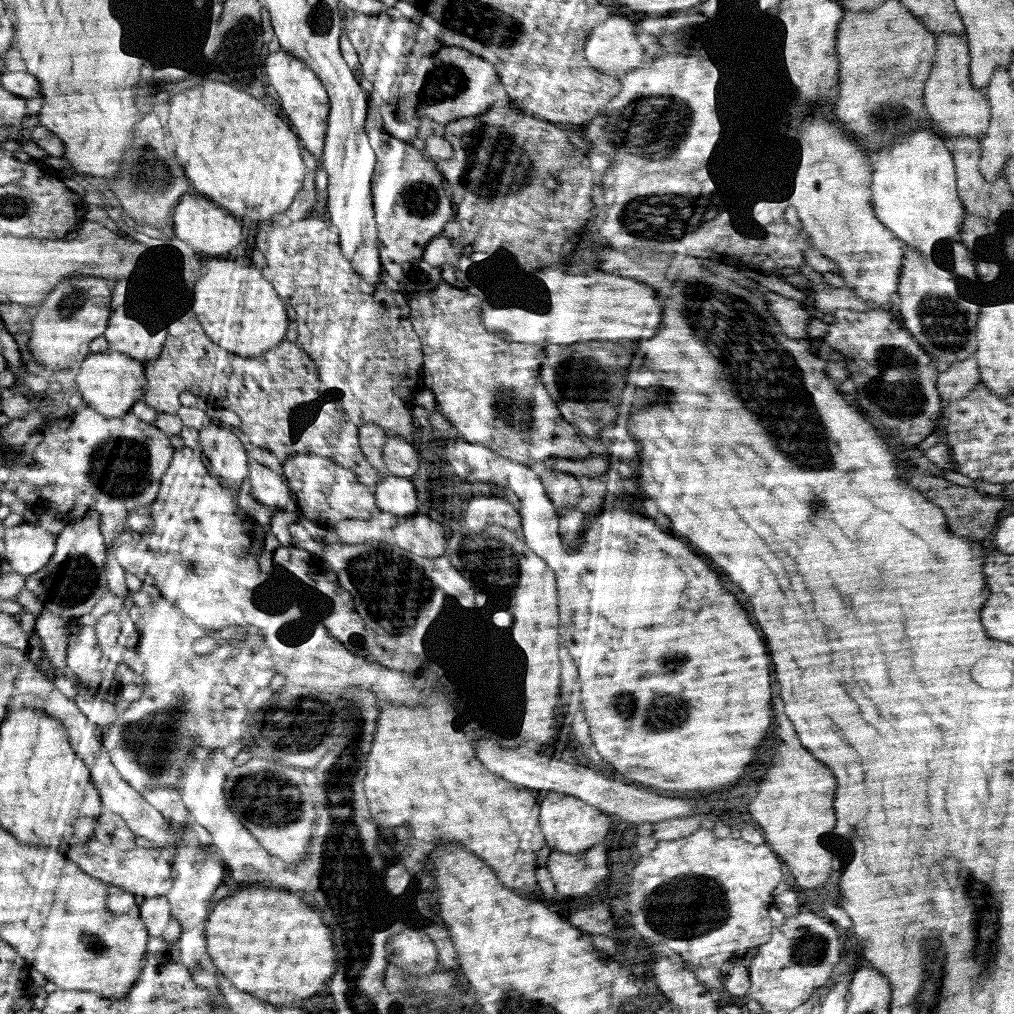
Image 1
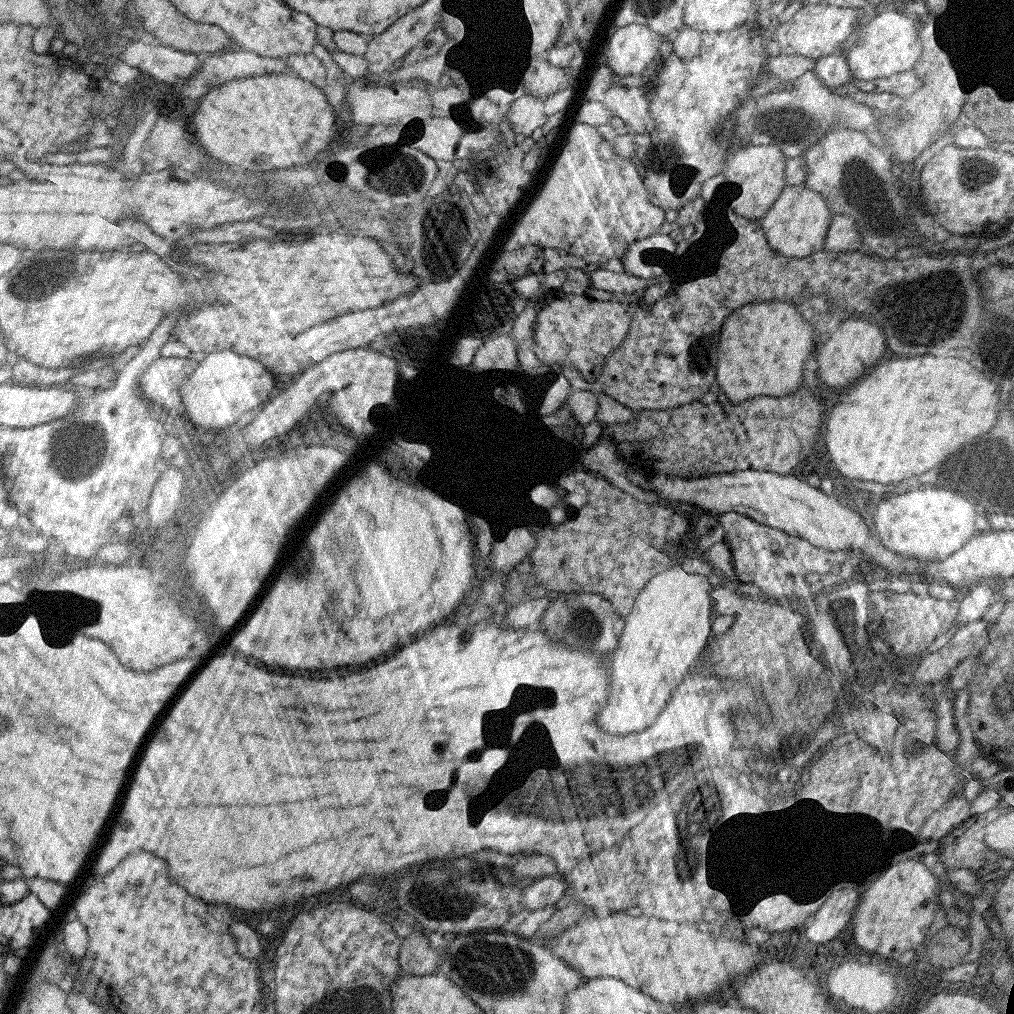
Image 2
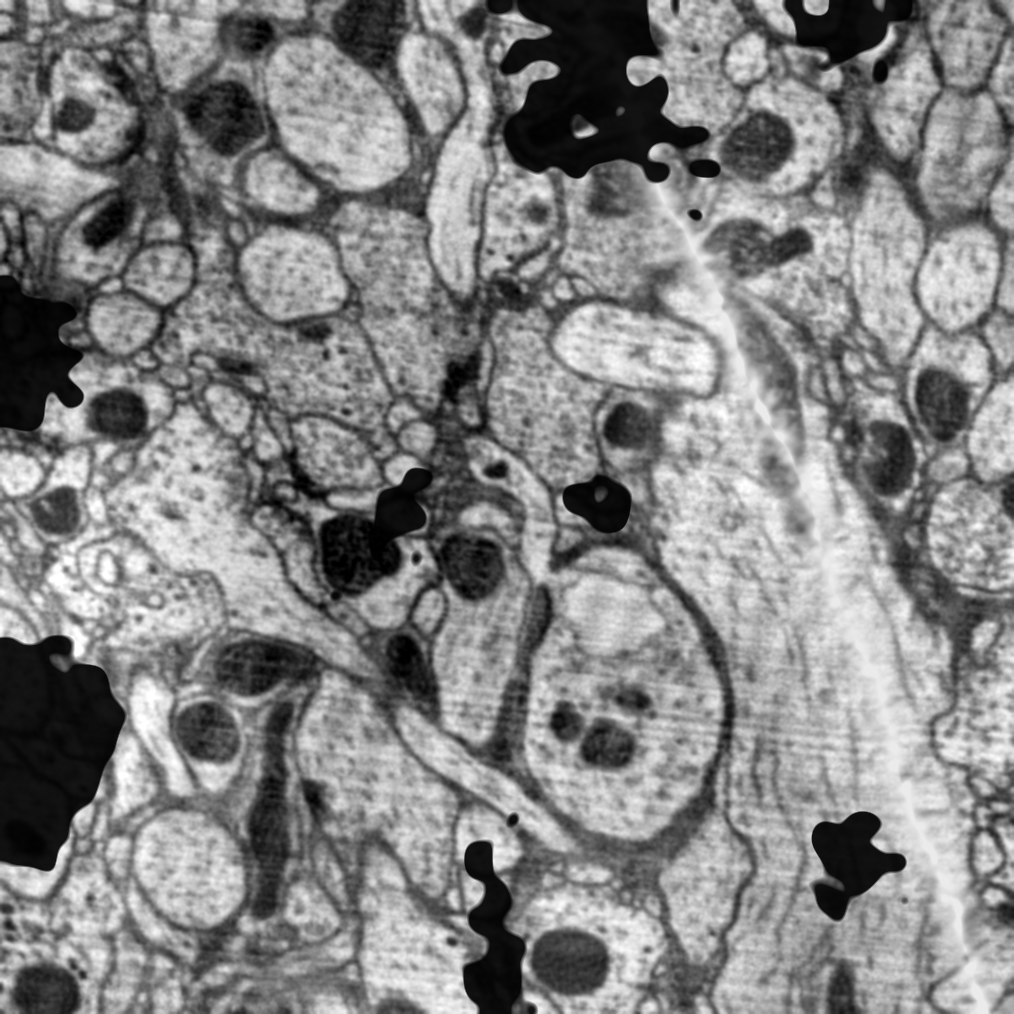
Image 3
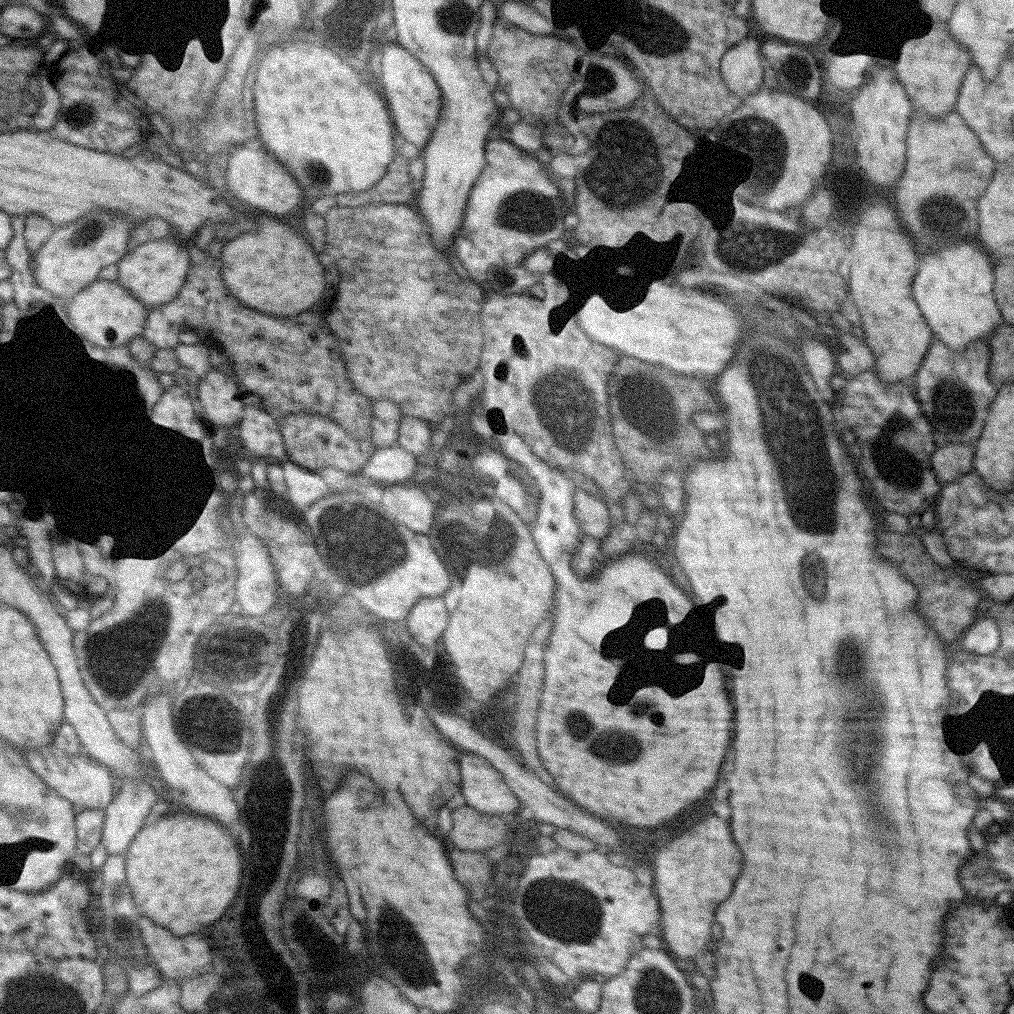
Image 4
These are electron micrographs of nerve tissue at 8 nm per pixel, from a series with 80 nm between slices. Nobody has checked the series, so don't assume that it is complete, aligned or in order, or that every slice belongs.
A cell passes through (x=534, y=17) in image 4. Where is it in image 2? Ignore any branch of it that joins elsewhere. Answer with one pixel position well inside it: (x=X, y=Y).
(x=972, y=607)

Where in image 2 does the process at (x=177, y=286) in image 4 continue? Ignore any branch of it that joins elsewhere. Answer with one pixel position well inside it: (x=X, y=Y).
(x=797, y=224)

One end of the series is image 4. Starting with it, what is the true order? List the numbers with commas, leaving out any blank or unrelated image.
4, 1, 3, 2

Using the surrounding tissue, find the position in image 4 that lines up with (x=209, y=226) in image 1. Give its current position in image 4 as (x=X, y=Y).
(x=268, y=179)

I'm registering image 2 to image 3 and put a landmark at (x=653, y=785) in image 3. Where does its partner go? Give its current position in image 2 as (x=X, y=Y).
(x=240, y=587)

